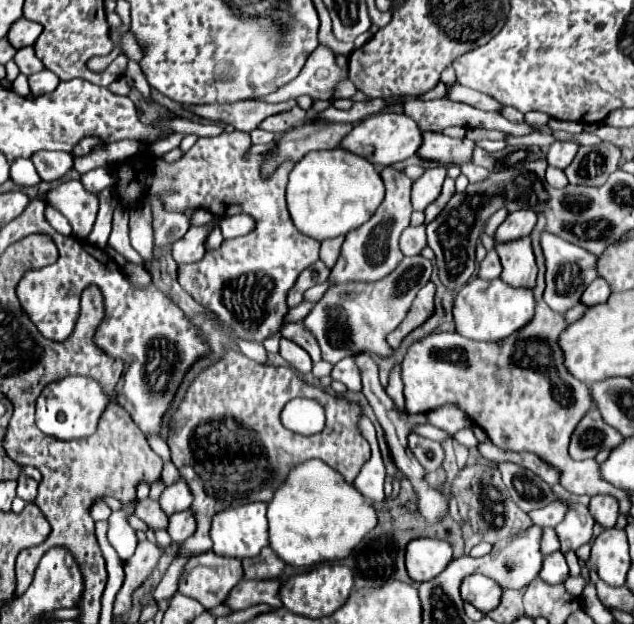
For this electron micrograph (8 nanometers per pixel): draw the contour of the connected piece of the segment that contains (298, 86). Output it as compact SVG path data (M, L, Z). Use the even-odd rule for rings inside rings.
M319 44L313 54L307 58L307 64L303 66L301 74L289 82L285 88L279 88L273 94L267 94L265 98L253 98L259 102L285 102L291 98L297 98L301 94L311 96L313 100L329 100L333 98L333 86L339 82L339 78L345 78L347 70L341 70L335 66L335 56L329 46Z

